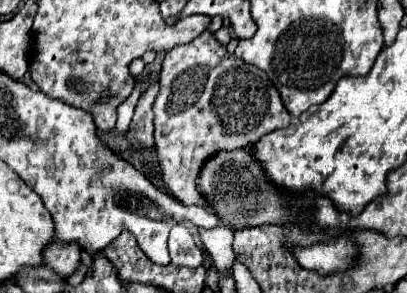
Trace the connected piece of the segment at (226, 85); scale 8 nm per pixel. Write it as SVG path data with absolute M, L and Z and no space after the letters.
M206 30L192 42L168 50L160 72L160 94L154 102L154 138L162 180L182 204L204 206L196 190L196 176L206 156L220 148L250 146L264 134L288 124L290 114L266 72L228 54L212 32Z

